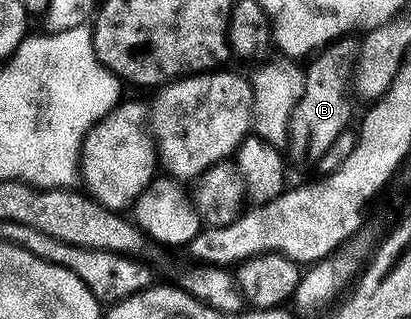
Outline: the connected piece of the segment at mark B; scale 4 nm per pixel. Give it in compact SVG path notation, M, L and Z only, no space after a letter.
M348 39L330 45L318 53L307 66L305 94L297 103L291 121L290 148L300 165L318 163L330 151L338 135L349 132L352 121L352 97L358 66L358 49Z

